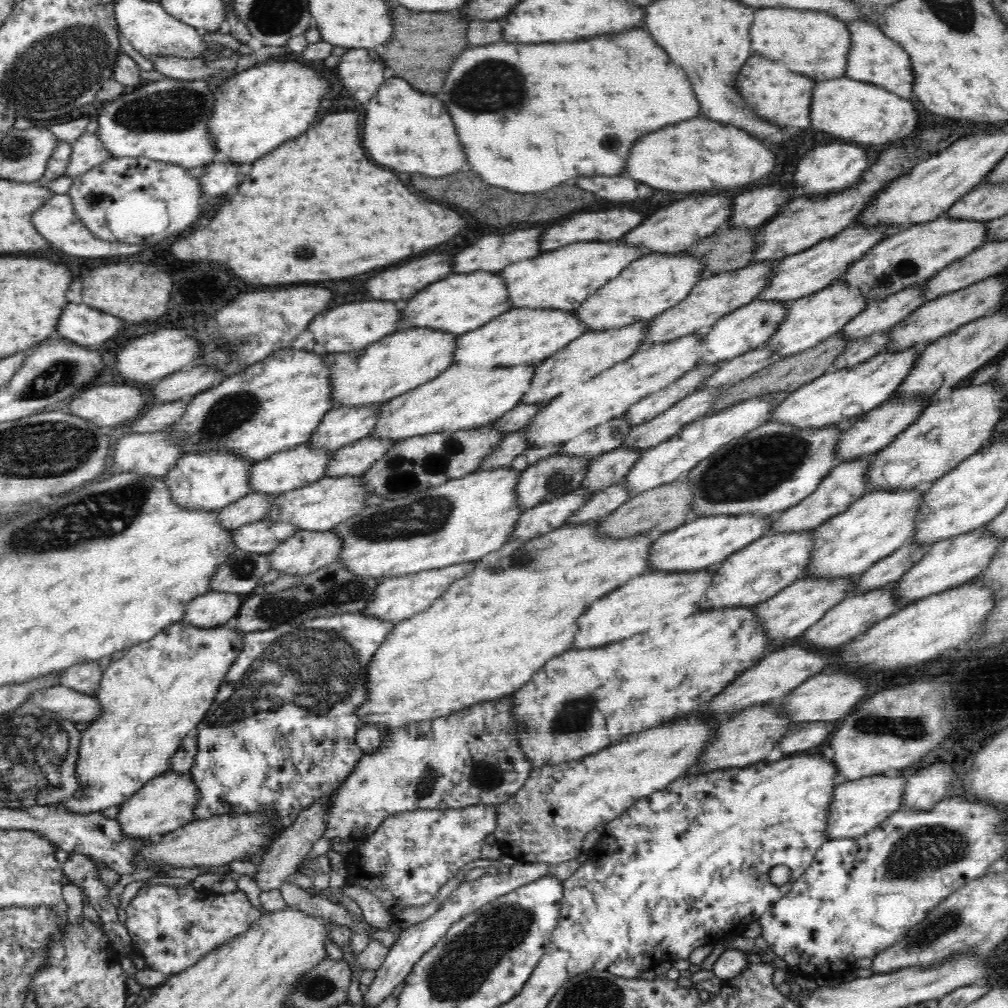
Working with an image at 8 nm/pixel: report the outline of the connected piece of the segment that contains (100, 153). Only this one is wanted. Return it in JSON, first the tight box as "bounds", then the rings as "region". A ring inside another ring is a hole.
{"bounds":[68,132,113,177],"region":[[[86,132],[77,138],[73,145],[72,162],[68,176],[79,177],[90,172],[95,166],[110,160],[113,152],[107,148],[100,134]]]}

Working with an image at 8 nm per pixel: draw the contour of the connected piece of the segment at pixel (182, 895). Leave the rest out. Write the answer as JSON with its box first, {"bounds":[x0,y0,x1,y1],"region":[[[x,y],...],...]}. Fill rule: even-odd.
{"bounds":[125,883,263,980],"region":[[[147,883],[125,912],[125,927],[134,949],[145,958],[148,968],[160,972],[163,980],[183,973],[226,944],[234,944],[234,940],[246,934],[263,914],[239,889],[222,894],[213,889],[200,892],[192,884],[181,888],[162,883]]]}

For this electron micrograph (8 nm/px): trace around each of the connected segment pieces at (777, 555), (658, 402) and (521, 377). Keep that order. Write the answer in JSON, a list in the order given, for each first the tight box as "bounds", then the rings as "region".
[{"bounds":[696,532,810,612],"region":[[[810,532],[768,534],[753,540],[746,548],[731,554],[724,562],[710,570],[708,588],[696,602],[696,612],[752,608],[756,603],[772,598],[779,590],[798,579],[804,579],[804,568],[810,552]]]},{"bounds":[622,365,718,427],"region":[[[718,365],[710,367],[694,367],[687,372],[682,378],[679,378],[666,388],[653,392],[644,398],[635,402],[622,414],[622,421],[628,423],[631,427],[640,425],[656,418],[665,410],[668,410],[674,402],[688,395],[688,390],[692,390],[702,378],[706,378]]]},{"bounds":[368,365,534,445],"region":[[[450,365],[440,376],[426,384],[386,401],[374,412],[376,422],[368,436],[393,445],[415,436],[458,431],[472,431],[494,423],[520,402],[520,396],[530,388],[534,367],[471,369]]]}]

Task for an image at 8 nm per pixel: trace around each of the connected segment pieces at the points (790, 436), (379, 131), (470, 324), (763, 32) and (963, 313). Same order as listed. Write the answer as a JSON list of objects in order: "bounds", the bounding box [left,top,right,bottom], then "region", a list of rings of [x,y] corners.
[{"bounds":[687,423,840,519],"region":[[[774,423],[757,426],[740,438],[723,444],[687,474],[690,491],[689,519],[752,515],[778,517],[810,496],[835,465],[832,448],[840,431],[836,427],[794,429]]]},{"bounds":[364,76,468,176],"region":[[[387,76],[366,108],[364,146],[372,158],[382,166],[410,174],[450,176],[460,172],[468,164],[466,150],[460,142],[454,118],[438,98],[414,88],[404,78]]]},{"bounds":[397,272,508,338],"region":[[[472,272],[468,276],[450,274],[448,278],[420,290],[412,300],[406,302],[400,314],[400,326],[397,328],[442,332],[458,338],[508,311],[508,302],[504,301],[504,288],[500,286],[500,278],[496,274],[488,272]]]},{"bounds":[750,8,852,80],"region":[[[762,8],[756,12],[750,28],[752,52],[768,56],[770,60],[786,60],[792,72],[812,76],[814,80],[846,77],[848,58],[852,50],[852,35],[848,26],[822,12],[800,12],[788,8]]]},{"bounds":[884,276,1006,353],"region":[[[996,276],[952,294],[944,295],[939,299],[924,302],[910,316],[891,327],[884,351],[901,353],[912,349],[920,352],[934,341],[956,332],[963,325],[992,313],[994,306],[998,306],[998,302],[1002,300],[1004,288],[1006,288],[1006,282]]]}]

